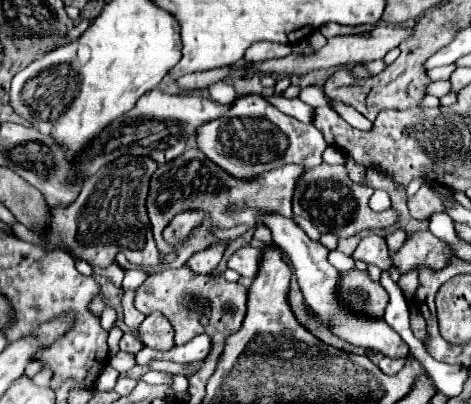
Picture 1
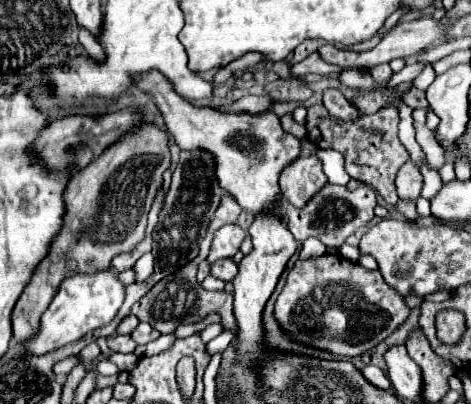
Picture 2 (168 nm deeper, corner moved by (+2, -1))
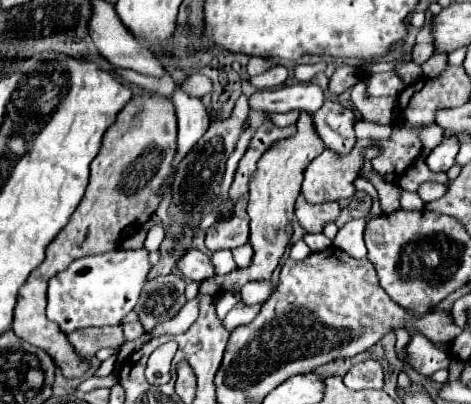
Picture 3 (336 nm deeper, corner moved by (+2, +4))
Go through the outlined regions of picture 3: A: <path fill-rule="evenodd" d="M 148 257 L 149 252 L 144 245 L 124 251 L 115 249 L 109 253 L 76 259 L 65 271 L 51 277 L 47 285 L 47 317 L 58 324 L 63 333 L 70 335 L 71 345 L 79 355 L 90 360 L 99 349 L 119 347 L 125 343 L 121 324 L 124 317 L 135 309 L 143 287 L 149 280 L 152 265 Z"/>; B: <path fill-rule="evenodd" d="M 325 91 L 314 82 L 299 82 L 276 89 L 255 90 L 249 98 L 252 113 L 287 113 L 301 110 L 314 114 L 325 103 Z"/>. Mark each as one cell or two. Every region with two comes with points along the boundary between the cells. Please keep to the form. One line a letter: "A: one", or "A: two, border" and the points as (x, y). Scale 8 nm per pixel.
A: two, border (120, 325), (87, 326), (75, 329), (69, 334)
B: one

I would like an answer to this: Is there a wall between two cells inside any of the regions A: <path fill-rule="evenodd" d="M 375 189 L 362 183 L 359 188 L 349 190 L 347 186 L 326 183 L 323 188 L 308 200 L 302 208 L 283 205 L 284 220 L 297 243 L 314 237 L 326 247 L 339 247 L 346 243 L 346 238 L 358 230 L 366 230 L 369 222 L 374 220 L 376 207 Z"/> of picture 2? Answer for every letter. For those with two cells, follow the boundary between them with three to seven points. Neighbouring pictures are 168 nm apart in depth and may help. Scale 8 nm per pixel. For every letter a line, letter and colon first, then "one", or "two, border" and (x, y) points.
A: one

